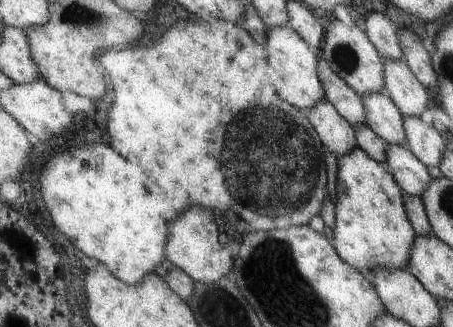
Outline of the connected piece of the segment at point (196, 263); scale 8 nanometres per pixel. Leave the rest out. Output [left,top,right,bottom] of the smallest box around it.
[165,206,232,284]

